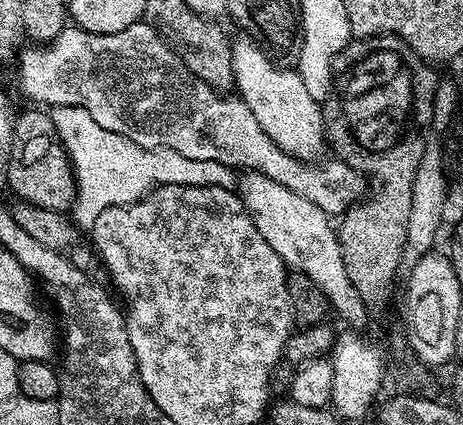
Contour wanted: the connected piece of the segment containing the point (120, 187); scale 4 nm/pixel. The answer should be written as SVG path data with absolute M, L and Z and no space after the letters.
M56 107L51 110L50 116L56 128L56 136L63 143L68 160L72 163L72 174L76 176L76 200L72 202L70 216L81 230L91 230L94 219L98 219L98 215L102 215L102 211L112 205L132 205L152 190L159 189L161 185L217 185L223 189L233 188L233 170L229 166L217 161L186 159L173 149L141 149L129 137L106 131L106 127L98 127L98 123L90 119L90 111L85 109Z

